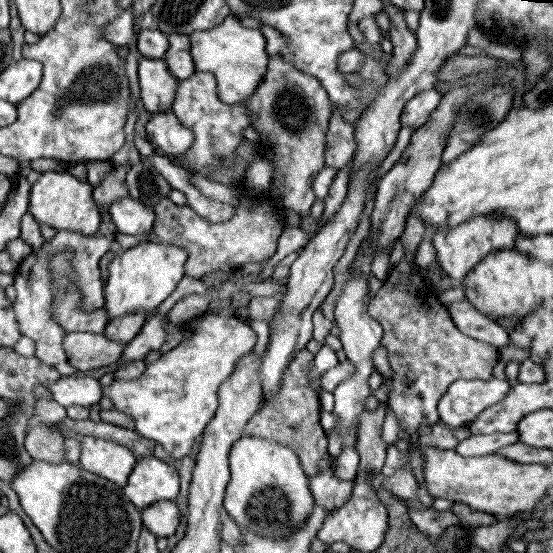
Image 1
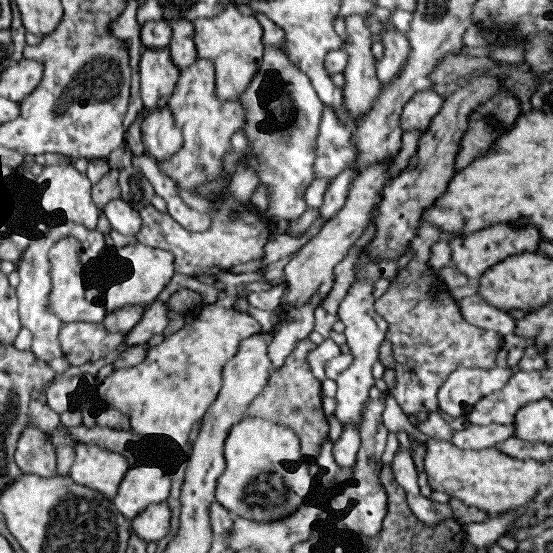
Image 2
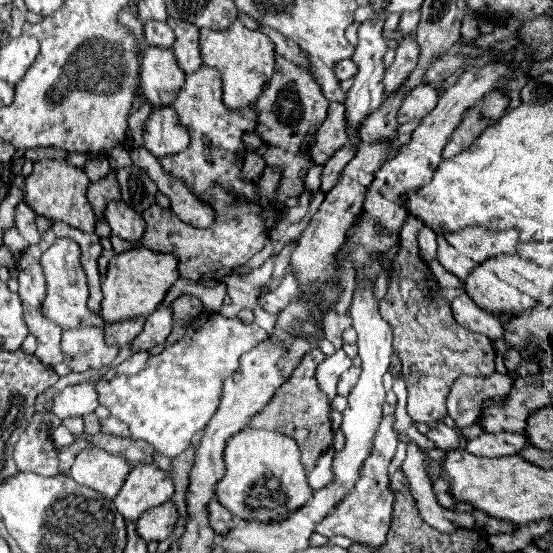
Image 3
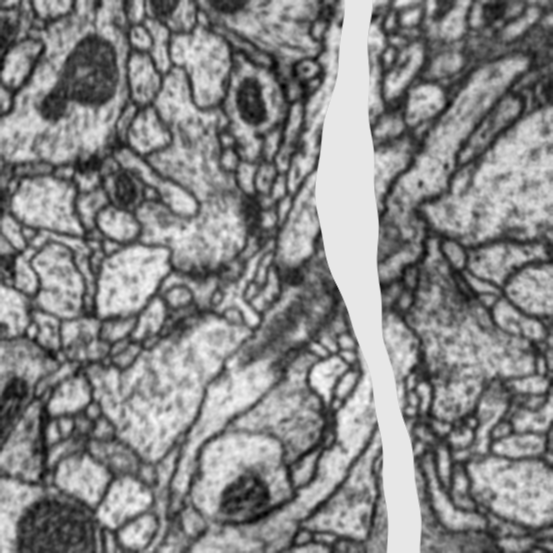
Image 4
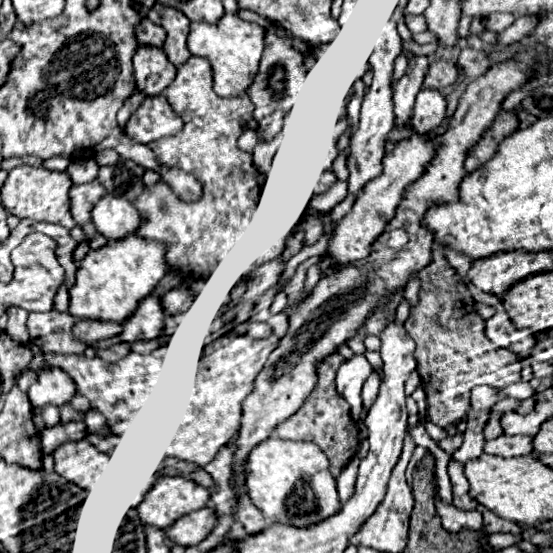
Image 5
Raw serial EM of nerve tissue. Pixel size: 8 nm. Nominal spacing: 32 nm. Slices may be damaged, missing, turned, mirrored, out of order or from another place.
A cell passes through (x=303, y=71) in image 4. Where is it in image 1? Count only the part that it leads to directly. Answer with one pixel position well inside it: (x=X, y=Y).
(x=349, y=63)

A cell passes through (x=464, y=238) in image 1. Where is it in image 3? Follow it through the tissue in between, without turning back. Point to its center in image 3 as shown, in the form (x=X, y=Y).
(x=461, y=254)

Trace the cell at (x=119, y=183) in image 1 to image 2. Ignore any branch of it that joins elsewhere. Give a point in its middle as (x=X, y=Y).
(x=109, y=189)

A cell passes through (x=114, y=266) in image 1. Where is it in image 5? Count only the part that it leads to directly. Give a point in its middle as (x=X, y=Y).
(x=117, y=273)

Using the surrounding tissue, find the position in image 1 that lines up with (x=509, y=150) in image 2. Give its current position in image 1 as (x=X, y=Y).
(x=493, y=142)

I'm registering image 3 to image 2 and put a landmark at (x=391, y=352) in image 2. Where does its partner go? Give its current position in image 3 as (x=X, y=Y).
(x=399, y=361)

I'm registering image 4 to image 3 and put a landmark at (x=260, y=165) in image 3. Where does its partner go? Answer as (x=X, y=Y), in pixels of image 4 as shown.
(x=234, y=162)

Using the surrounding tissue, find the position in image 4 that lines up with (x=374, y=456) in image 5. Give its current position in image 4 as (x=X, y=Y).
(x=341, y=444)

